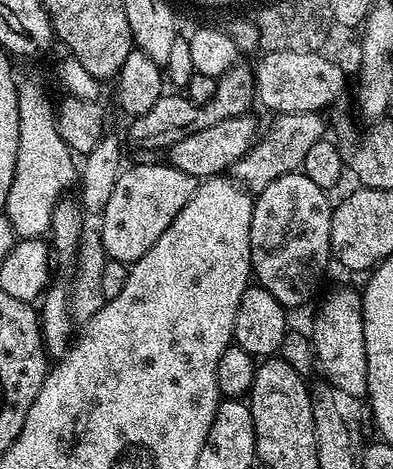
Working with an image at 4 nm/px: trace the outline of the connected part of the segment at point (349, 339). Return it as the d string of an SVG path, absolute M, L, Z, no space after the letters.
M336 288L330 291L326 298L321 302L316 316L310 327L310 335L312 337L312 345L315 348L316 363L319 371L322 370L321 376L325 383L328 383L339 395L360 396L363 397L367 393L368 374L366 365L366 340L365 340L365 324L362 318L361 302L363 297L361 293L352 288Z

